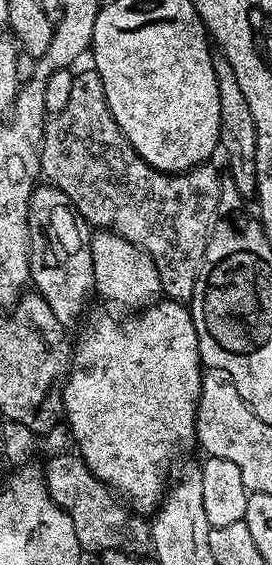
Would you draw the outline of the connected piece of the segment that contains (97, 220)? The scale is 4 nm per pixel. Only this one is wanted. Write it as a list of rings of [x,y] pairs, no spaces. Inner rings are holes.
[[[93,68],[74,75],[69,104],[59,114],[48,117],[47,125],[43,127],[39,165],[42,177],[69,196],[84,222],[109,230],[141,247],[157,268],[160,291],[172,302],[190,303],[205,260],[207,241],[211,239],[211,227],[217,221],[225,186],[219,183],[219,174],[213,167],[204,164],[194,170],[186,170],[184,174],[163,174],[145,164],[145,160],[137,156],[133,144],[129,144],[125,132],[121,132],[117,120],[113,120],[113,112],[109,112],[109,104],[105,100],[101,76]]]

